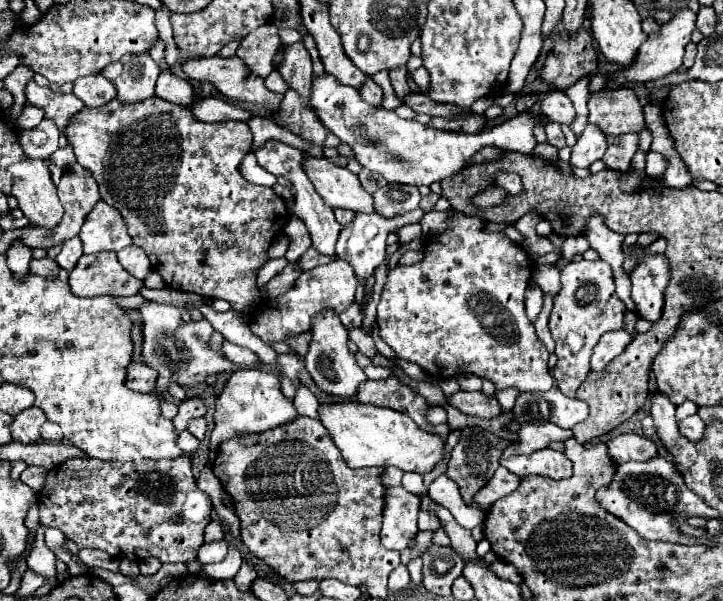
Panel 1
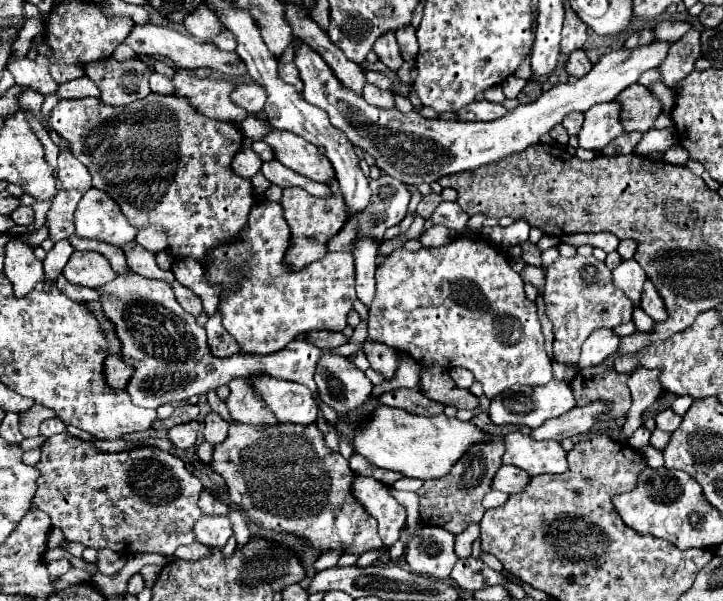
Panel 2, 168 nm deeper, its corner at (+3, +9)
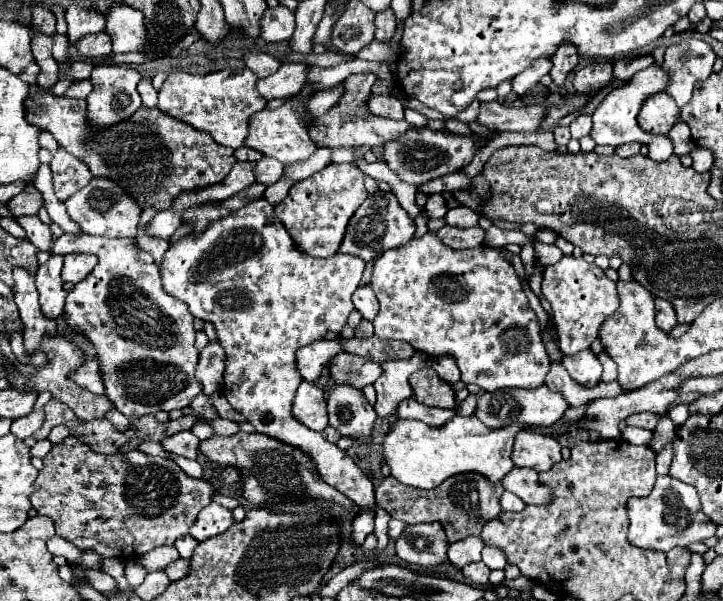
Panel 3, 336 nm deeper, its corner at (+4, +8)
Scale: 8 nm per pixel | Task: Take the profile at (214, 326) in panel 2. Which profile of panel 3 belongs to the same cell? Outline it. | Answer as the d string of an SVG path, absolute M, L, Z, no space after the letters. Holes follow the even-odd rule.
M219 342L207 344L199 354L199 364L195 370L195 378L199 380L203 394L211 396L223 390L223 348Z

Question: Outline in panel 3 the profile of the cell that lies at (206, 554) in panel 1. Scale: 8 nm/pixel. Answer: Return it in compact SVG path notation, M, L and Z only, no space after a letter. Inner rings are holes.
M211 502L209 506L205 506L205 510L197 516L197 520L193 522L189 534L203 542L207 538L213 538L213 536L219 536L223 534L225 530L229 530L233 526L233 514L229 508L223 508L219 506L217 502Z

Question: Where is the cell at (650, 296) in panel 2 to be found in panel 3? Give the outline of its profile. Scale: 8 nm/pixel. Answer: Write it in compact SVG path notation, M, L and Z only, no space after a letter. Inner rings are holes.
M655 298L655 306L657 306L657 316L655 316L655 322L657 326L663 330L663 332L671 332L679 322L677 322L677 316L675 316L675 310L671 306L671 302L667 300L659 300Z

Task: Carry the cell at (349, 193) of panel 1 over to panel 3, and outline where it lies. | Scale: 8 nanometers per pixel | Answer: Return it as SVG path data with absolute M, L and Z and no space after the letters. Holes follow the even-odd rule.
M307 84L307 86L301 88L301 92L297 96L293 96L281 108L277 108L277 110L261 110L259 114L253 114L249 118L249 134L247 134L245 146L261 152L263 156L277 158L283 164L293 164L293 162L307 160L317 150L317 146L311 142L311 138L307 134L307 126L303 124L303 120L297 114L297 106L307 102L311 94L313 94L313 90Z

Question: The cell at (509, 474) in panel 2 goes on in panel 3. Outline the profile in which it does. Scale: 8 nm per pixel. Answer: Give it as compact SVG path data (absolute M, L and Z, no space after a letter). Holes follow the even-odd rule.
M513 468L503 478L503 488L517 494L525 504L545 506L553 502L553 490L539 482L539 474L531 468Z

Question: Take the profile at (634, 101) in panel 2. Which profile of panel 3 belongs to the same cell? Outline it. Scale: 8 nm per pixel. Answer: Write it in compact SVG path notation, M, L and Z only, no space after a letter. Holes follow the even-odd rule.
M667 92L651 96L639 112L639 126L651 134L667 134L679 120L681 108Z

